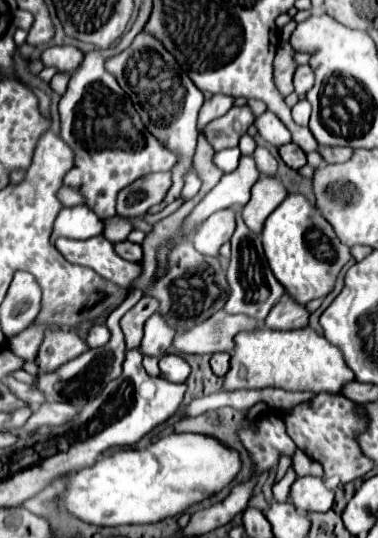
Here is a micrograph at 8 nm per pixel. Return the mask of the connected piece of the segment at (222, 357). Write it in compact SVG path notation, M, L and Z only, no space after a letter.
M214 353L210 359L210 367L218 377L224 377L226 369L230 367L230 353Z

